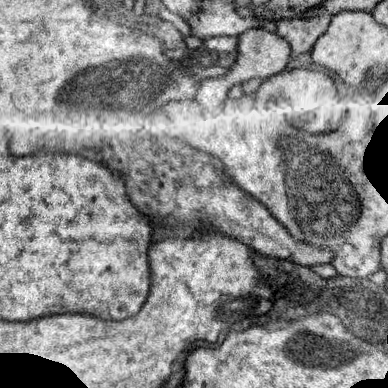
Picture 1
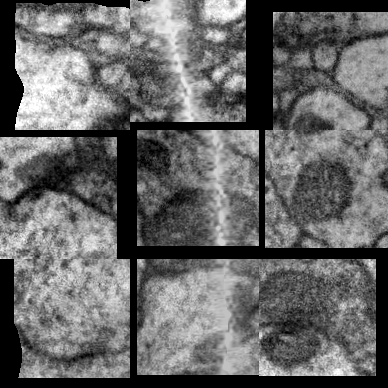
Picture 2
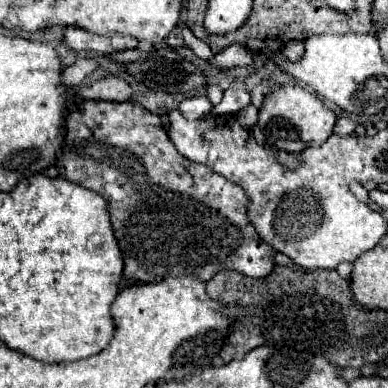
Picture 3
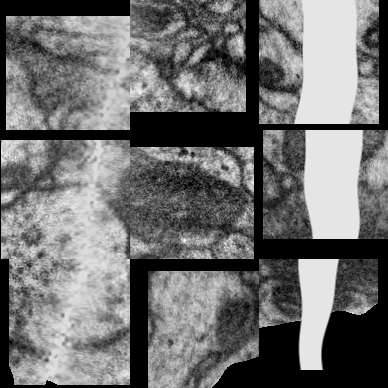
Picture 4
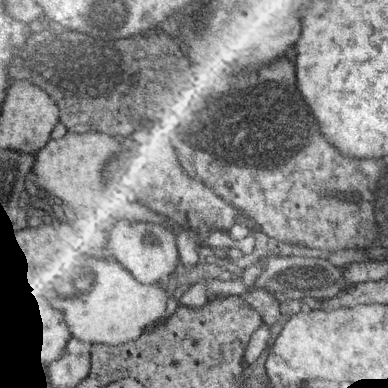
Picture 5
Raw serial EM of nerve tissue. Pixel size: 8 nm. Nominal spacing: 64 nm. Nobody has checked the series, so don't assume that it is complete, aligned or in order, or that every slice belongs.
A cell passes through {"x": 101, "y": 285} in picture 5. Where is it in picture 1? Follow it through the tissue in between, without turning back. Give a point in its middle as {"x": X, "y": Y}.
{"x": 353, "y": 43}

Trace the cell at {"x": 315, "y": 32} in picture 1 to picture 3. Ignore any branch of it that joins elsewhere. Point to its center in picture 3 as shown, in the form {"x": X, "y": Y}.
{"x": 295, "y": 50}

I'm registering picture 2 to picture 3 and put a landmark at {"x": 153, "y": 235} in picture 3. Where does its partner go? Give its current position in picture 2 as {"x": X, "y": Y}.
{"x": 174, "y": 231}

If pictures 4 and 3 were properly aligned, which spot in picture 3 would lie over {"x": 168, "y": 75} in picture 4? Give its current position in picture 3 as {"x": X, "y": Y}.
{"x": 173, "y": 133}

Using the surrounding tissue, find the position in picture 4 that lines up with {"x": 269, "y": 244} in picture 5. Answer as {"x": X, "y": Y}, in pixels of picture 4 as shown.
{"x": 157, "y": 53}

